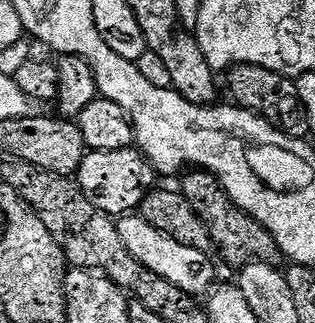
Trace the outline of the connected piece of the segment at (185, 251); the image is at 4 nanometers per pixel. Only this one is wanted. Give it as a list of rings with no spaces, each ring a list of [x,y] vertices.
[[[136,213],[123,216],[117,222],[116,228],[122,237],[122,245],[126,245],[126,249],[130,249],[133,257],[142,261],[142,265],[146,265],[146,269],[158,273],[158,277],[166,277],[166,281],[170,281],[170,285],[182,289],[193,297],[200,297],[200,294],[203,296],[213,290],[214,284],[217,282],[217,280],[215,281],[216,267],[208,260],[209,252],[199,251],[190,245],[182,245],[182,241],[174,241],[174,237],[154,229],[154,225],[150,225]]]

